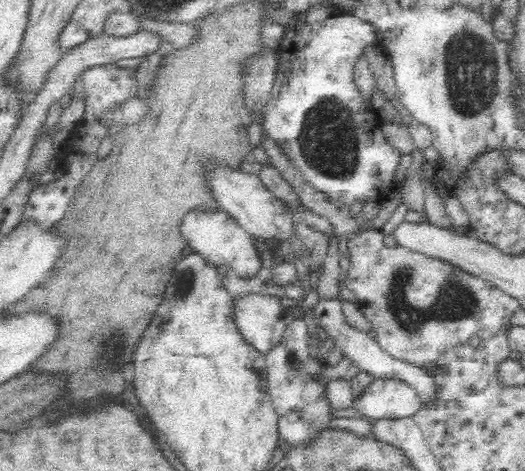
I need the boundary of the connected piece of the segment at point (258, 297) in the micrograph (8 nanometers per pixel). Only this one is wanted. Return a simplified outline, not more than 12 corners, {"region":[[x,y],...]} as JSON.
{"region":[[277,295],[232,299],[239,333],[263,353],[281,339],[303,307]]}

